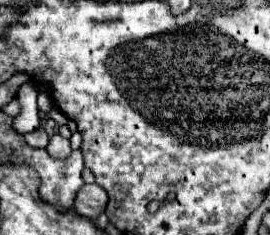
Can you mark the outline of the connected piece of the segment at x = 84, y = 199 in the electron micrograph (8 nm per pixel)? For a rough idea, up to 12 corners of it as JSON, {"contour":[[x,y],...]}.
{"contour":[[85,184],[73,204],[75,212],[97,218],[107,208],[107,192]]}

